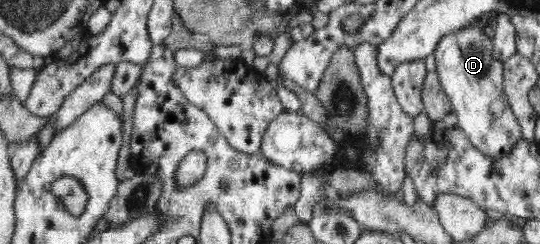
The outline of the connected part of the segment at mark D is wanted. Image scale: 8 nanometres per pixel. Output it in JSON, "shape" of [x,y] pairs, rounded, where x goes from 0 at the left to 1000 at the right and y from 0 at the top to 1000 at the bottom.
{"shape":[[[885,90],[883,107],[872,98],[846,131],[830,135],[804,213],[809,250],[806,291],[813,311],[817,357],[835,418],[837,451],[846,471],[848,520],[891,631],[904,635],[906,648],[920,648],[946,627],[957,578],[965,578],[967,541],[931,377],[931,250],[919,242],[913,221],[913,160],[900,143],[898,111],[896,94]]]}

